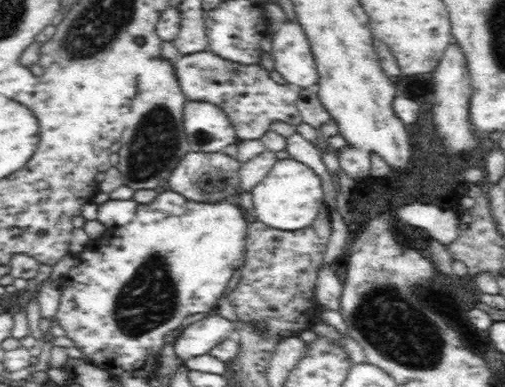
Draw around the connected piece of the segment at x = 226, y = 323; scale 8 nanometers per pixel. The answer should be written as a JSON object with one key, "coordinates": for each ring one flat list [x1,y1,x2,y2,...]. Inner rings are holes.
{"coordinates":[[219,314,206,317,186,327,173,343,179,360,211,353,212,349,231,337,234,323]]}

